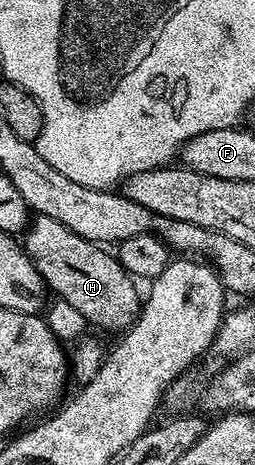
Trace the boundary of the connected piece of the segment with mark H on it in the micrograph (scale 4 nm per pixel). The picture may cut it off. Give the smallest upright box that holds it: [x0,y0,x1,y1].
[23,214,142,332]

